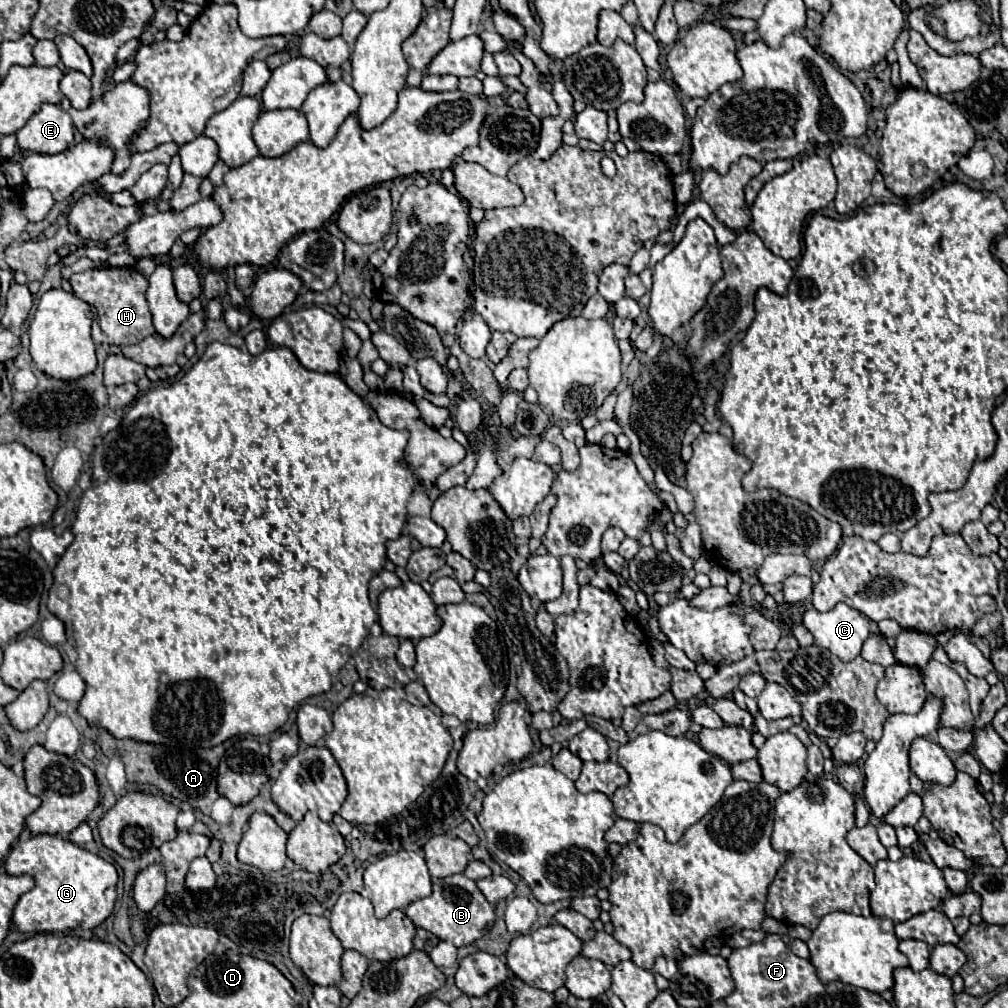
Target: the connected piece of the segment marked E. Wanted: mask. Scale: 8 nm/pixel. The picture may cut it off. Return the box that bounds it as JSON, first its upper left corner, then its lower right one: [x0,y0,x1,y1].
[17,104,73,154]

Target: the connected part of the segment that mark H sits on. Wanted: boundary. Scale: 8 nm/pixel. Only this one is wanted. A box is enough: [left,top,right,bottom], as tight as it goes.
[71,266,155,344]

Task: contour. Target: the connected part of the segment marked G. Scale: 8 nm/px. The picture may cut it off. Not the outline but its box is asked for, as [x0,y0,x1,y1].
[5,834,119,932]

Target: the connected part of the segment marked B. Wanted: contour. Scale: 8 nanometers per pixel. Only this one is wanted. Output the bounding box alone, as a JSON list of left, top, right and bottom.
[405,874,495,948]

